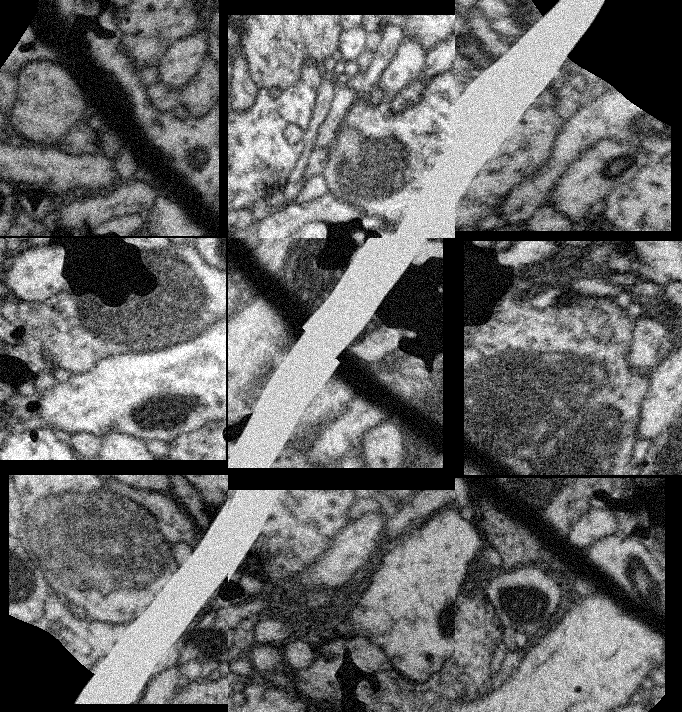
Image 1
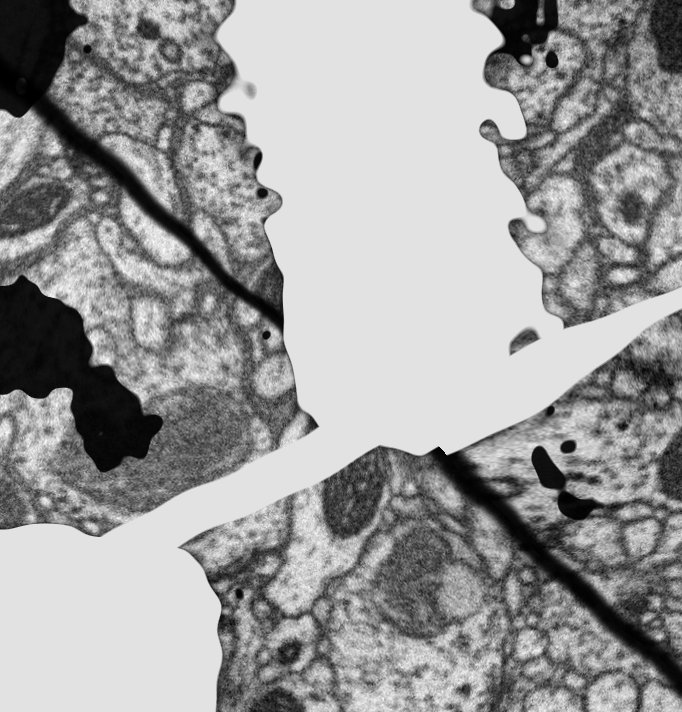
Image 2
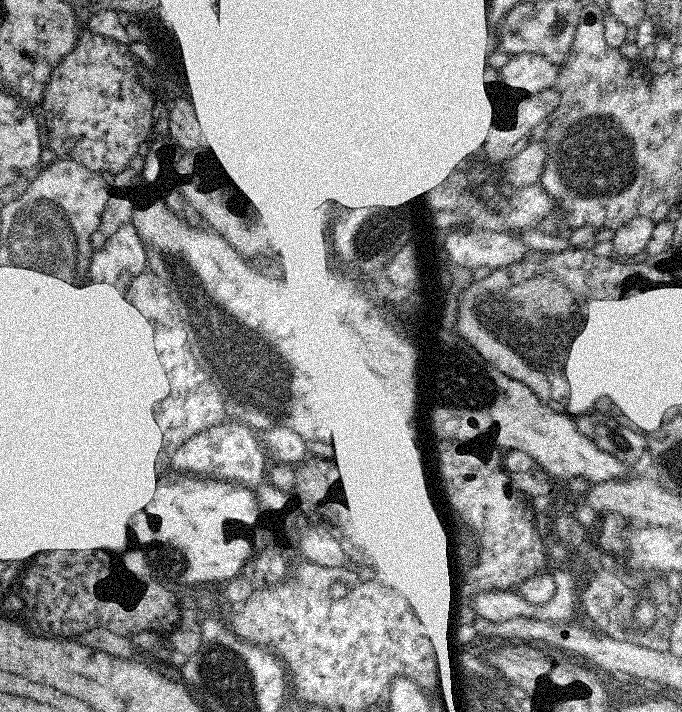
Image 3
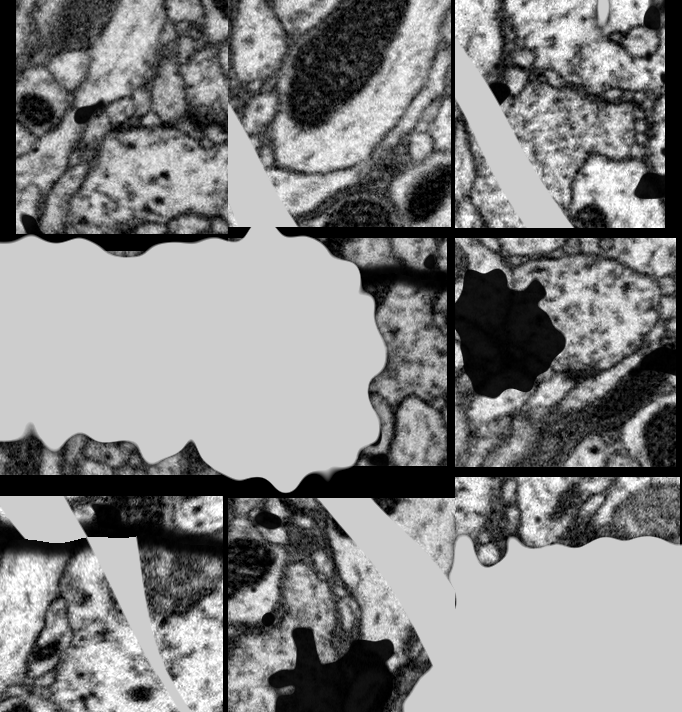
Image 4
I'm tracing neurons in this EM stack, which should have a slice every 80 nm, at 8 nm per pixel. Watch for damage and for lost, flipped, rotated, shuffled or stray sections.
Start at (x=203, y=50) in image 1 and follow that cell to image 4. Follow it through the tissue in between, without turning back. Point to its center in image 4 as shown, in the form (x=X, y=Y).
(x=416, y=248)

